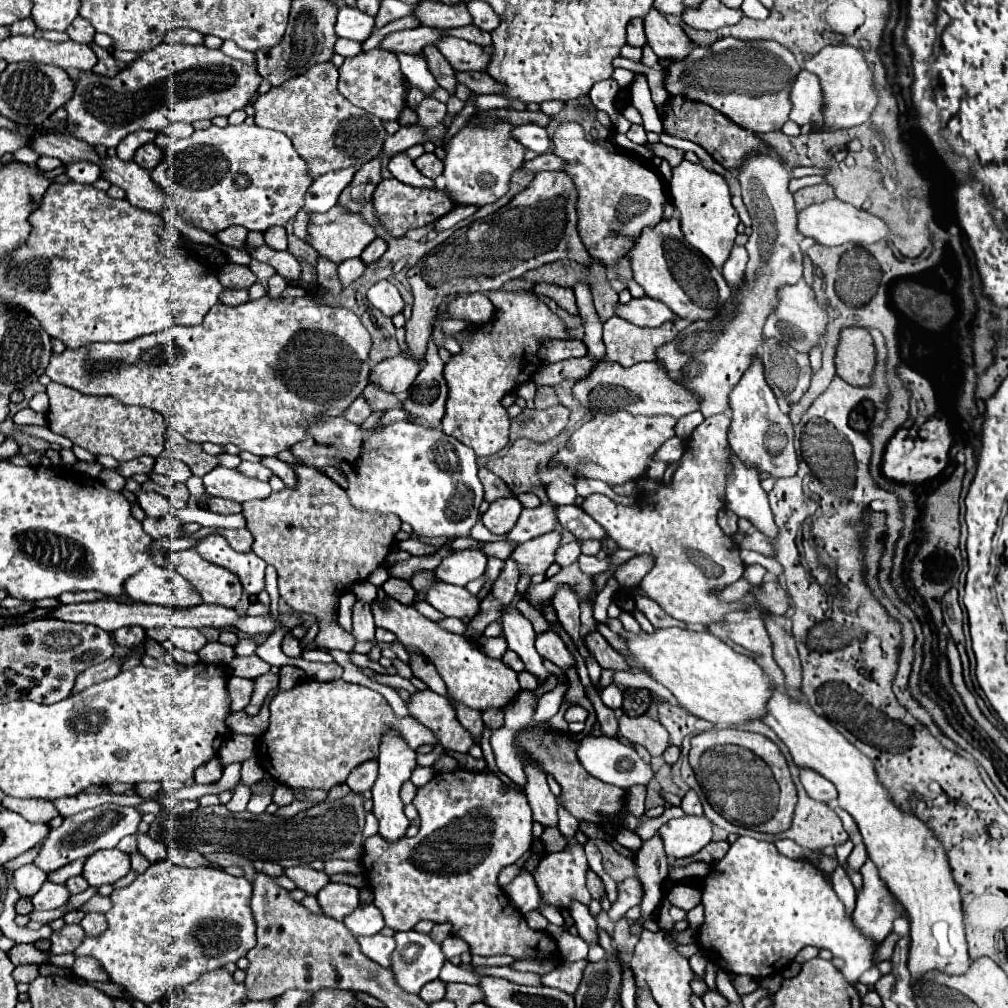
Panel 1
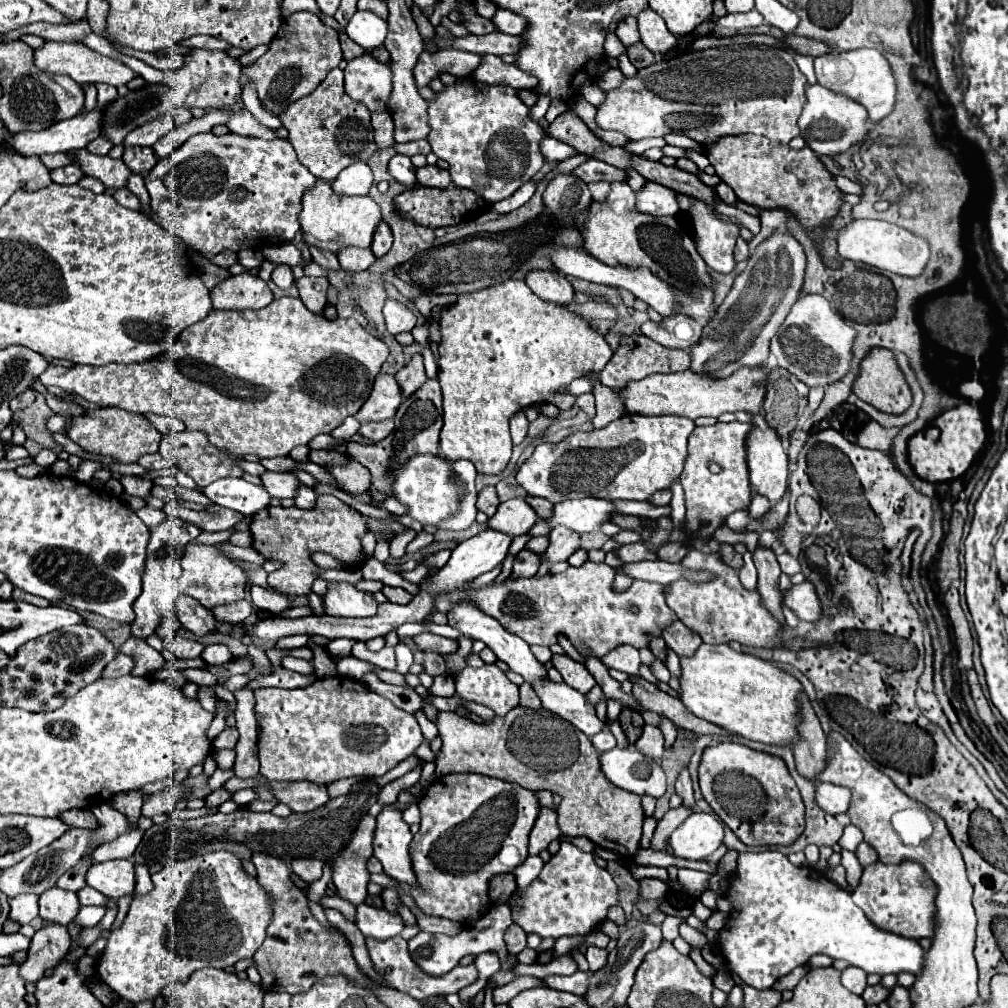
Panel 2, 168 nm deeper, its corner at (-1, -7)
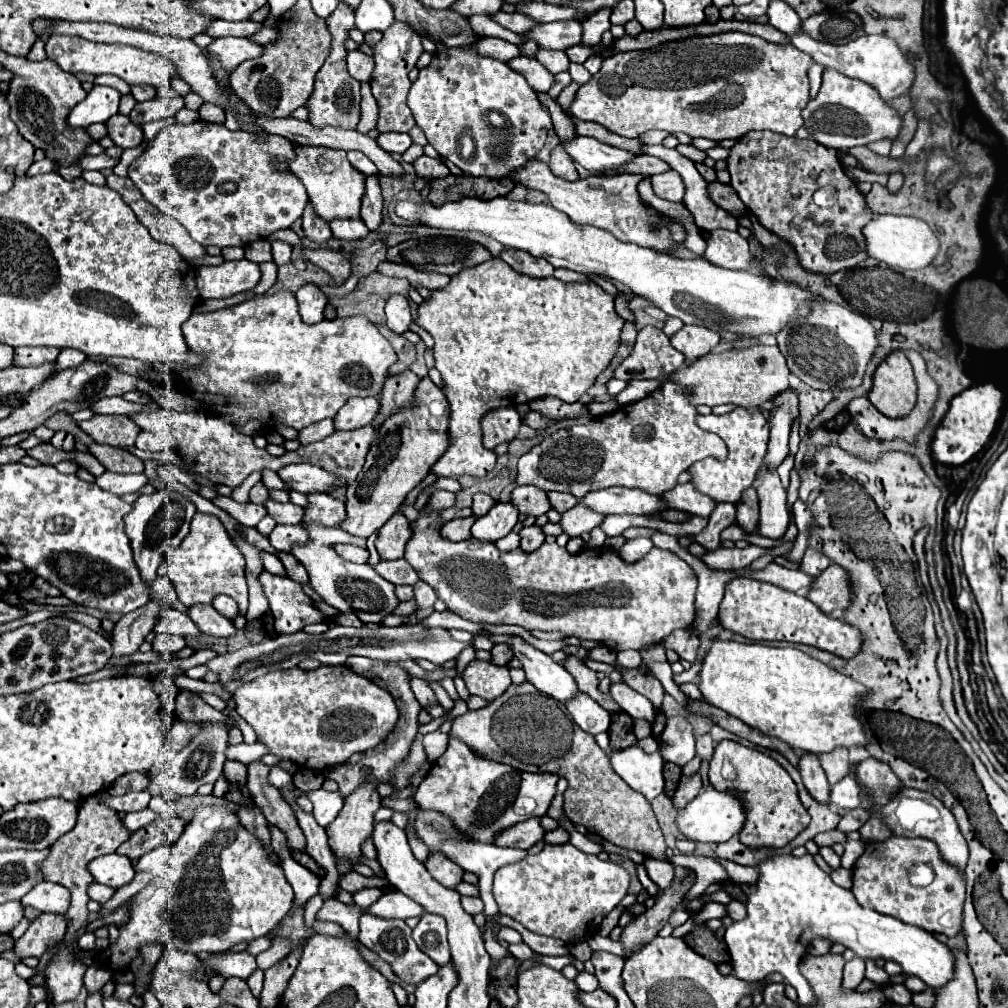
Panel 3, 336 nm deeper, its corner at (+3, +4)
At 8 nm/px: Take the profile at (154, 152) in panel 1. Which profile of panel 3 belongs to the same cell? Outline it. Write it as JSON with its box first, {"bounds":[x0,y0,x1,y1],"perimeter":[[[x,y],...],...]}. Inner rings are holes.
{"bounds":[108,114,142,148],"perimeter":[[[116,114],[112,116],[108,122],[108,136],[112,138],[112,142],[120,148],[134,148],[140,146],[142,142],[142,128],[138,124],[134,124],[128,116]]]}

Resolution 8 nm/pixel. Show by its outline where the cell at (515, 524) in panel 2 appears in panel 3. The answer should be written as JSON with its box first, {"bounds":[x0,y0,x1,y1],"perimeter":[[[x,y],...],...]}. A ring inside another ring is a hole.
{"bounds":[512,486,552,516],"perimeter":[[[518,486],[512,492],[512,504],[528,516],[542,516],[552,508],[548,494],[536,486]]]}

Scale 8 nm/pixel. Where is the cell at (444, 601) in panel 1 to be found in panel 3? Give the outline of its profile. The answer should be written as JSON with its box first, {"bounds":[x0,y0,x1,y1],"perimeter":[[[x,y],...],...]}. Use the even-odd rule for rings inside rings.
{"bounds":[508,636,580,702],"perimeter":[[[520,636],[508,640],[514,650],[514,656],[522,660],[522,668],[526,678],[544,694],[550,694],[558,702],[568,702],[580,694],[574,676],[558,662],[554,662],[548,654],[536,650]]]}

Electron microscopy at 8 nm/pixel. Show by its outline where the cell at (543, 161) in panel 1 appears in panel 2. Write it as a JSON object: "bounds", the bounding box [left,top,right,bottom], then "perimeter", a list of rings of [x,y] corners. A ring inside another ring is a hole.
{"bounds":[572,159,626,183],"perimeter":[[[590,159],[586,163],[582,163],[580,167],[576,167],[572,171],[572,175],[576,175],[578,179],[590,183],[590,181],[626,181],[626,173],[622,169],[616,169],[604,161],[598,159]]]}

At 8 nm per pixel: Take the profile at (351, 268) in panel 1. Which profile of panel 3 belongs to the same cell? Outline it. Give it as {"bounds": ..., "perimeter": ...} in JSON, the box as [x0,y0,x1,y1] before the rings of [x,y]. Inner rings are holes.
{"bounds":[330,218,368,240],"perimeter":[[[336,218],[330,222],[330,228],[338,240],[358,240],[368,234],[368,228],[360,218]]]}

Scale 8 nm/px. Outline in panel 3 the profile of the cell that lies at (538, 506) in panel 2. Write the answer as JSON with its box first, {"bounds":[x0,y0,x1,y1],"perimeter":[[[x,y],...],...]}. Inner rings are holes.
{"bounds":[548,492,578,512],"perimeter":[[[548,492],[548,498],[552,502],[552,506],[558,510],[558,512],[566,512],[570,510],[578,500],[576,496],[568,494],[568,492]]]}

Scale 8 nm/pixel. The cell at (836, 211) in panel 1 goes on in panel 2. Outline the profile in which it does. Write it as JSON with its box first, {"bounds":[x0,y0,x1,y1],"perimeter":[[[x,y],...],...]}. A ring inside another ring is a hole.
{"bounds":[838,219,930,277],"perimeter":[[[854,219],[846,223],[838,233],[838,253],[842,259],[862,261],[872,267],[892,271],[904,277],[916,277],[922,273],[930,251],[928,243],[910,231],[888,223],[888,221],[876,221],[876,219]]]}

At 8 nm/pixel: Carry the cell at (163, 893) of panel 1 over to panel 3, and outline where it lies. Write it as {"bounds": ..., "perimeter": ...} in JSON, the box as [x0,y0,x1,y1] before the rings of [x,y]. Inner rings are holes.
{"bounds":[100,806,294,970],"perimeter":[[[198,806],[194,810],[194,818],[170,846],[170,858],[162,872],[156,874],[154,880],[130,900],[130,920],[120,928],[118,942],[108,946],[100,958],[104,966],[120,970],[120,966],[130,966],[140,954],[140,948],[148,942],[172,942],[178,950],[192,952],[196,956],[230,950],[238,942],[250,942],[274,930],[284,914],[290,912],[292,900],[294,892],[282,866],[276,864],[266,846],[240,824],[238,816],[224,806]]]}

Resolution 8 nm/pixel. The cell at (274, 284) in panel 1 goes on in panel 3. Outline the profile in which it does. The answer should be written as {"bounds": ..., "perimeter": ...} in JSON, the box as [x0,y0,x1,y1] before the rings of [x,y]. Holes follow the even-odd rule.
{"bounds":[272,240,292,266],"perimeter":[[[274,240],[272,242],[272,256],[274,256],[274,262],[278,266],[282,264],[288,264],[290,262],[290,254],[292,254],[292,246],[282,242],[282,240]]]}

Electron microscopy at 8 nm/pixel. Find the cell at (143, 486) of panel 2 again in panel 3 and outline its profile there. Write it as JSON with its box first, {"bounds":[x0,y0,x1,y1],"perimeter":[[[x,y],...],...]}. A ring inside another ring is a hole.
{"bounds":[88,442,144,474],"perimeter":[[[92,442],[88,446],[88,452],[108,470],[116,474],[138,474],[144,472],[144,464],[140,458],[136,458],[132,452],[116,446],[106,446],[106,444],[96,444]]]}

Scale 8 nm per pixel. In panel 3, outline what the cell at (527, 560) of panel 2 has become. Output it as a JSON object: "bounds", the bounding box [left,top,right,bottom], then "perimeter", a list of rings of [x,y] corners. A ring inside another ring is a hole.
{"bounds":[520,526,544,552],"perimeter":[[[526,526],[526,528],[522,528],[520,530],[520,536],[522,536],[522,544],[520,544],[520,548],[524,550],[524,552],[532,552],[532,550],[536,550],[542,542],[544,542],[544,532],[542,532],[542,526]]]}

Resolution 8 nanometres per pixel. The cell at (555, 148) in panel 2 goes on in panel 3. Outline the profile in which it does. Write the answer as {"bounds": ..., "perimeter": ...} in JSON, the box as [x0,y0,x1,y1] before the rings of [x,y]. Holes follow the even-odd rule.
{"bounds":[562,136,638,174],"perimeter":[[[578,136],[574,140],[568,140],[562,144],[564,148],[568,148],[568,154],[586,170],[596,172],[596,174],[606,174],[606,172],[614,172],[618,170],[622,164],[630,162],[632,158],[636,158],[638,154],[622,150],[622,148],[614,148],[608,144],[602,144],[594,138],[586,138],[586,136]]]}

